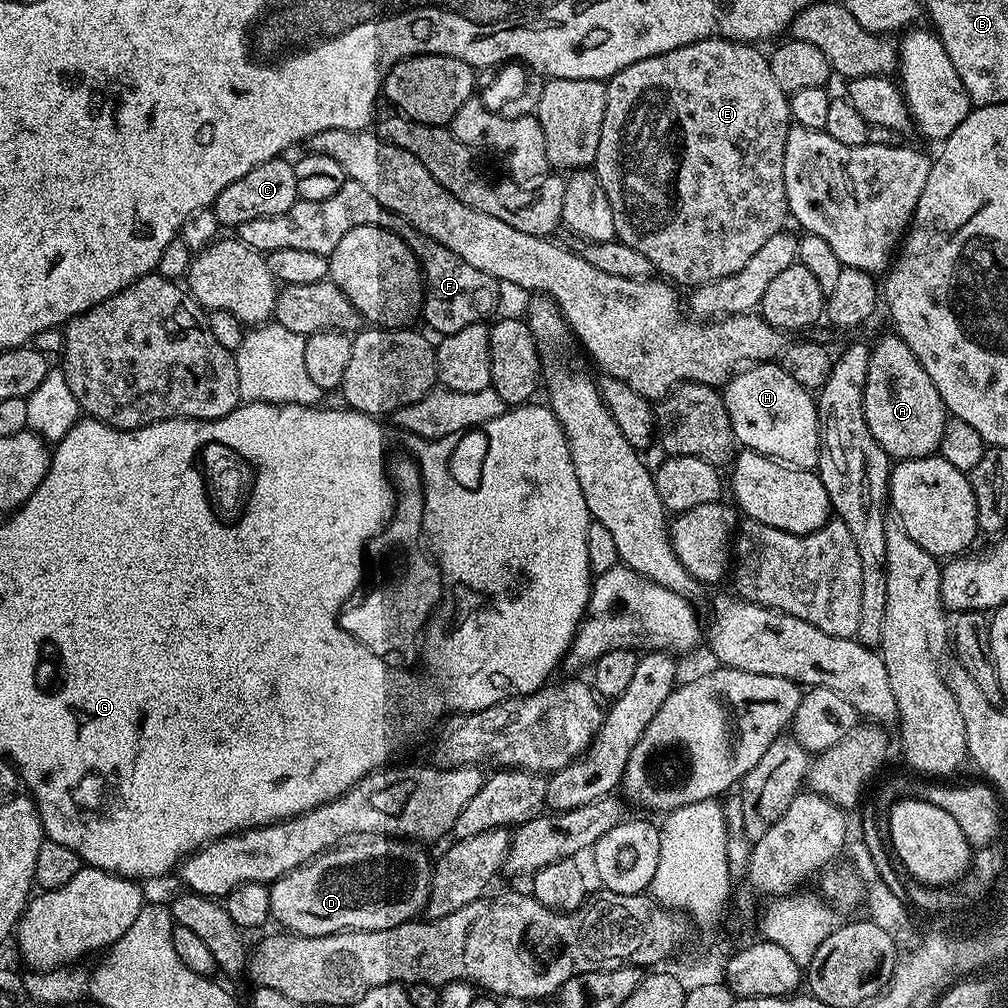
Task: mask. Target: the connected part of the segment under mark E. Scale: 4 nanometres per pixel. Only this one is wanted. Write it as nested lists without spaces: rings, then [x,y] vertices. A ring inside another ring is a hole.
[[[699,40],[678,50],[666,50],[666,54],[654,54],[654,58],[642,58],[642,62],[634,62],[634,66],[626,66],[626,70],[618,70],[618,74],[606,82],[606,118],[602,118],[602,134],[598,138],[594,171],[598,182],[602,182],[602,190],[606,190],[606,198],[610,198],[616,239],[650,258],[653,269],[673,285],[699,286],[738,274],[738,270],[750,262],[750,257],[762,250],[762,246],[766,246],[766,242],[785,227],[784,219],[789,219],[784,177],[786,134],[790,127],[789,93],[784,92],[774,79],[774,74],[770,74],[768,56],[756,48],[759,47],[739,40]]]

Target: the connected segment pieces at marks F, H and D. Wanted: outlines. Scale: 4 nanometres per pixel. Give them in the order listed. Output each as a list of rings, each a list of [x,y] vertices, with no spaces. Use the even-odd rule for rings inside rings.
[[[345,179],[343,186],[325,200],[302,200],[294,202],[286,214],[278,214],[270,218],[253,218],[251,222],[242,222],[234,229],[235,239],[241,240],[256,252],[265,254],[274,250],[307,250],[313,254],[332,255],[334,246],[342,242],[342,234],[354,230],[354,226],[378,226],[388,228],[398,234],[410,246],[412,253],[420,264],[420,275],[424,278],[424,302],[422,320],[440,336],[449,336],[465,326],[487,321],[488,315],[496,308],[500,300],[501,285],[490,274],[470,266],[454,254],[454,250],[446,250],[442,242],[434,242],[426,234],[422,234],[406,218],[386,210],[374,194],[369,194],[358,182]]]
[[[761,362],[737,371],[727,384],[723,385],[722,395],[726,414],[730,414],[730,426],[736,435],[737,445],[749,452],[770,456],[781,464],[793,468],[815,469],[820,463],[820,410],[813,393],[798,386],[790,374],[776,362]]]
[[[353,836],[270,885],[271,919],[298,936],[390,930],[425,911],[433,861],[419,843],[394,836]]]

